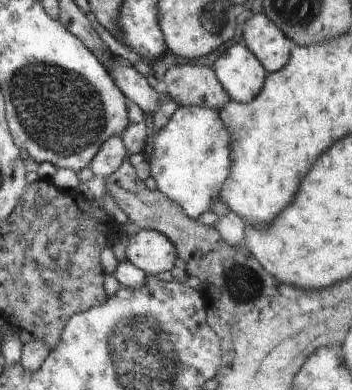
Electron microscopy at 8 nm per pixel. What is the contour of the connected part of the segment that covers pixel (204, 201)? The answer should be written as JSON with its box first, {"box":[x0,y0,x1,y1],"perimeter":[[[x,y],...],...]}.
{"box":[149,106,232,219],"perimeter":[[[177,106],[165,127],[153,135],[149,167],[157,189],[181,206],[190,218],[197,219],[220,199],[220,189],[232,162],[229,142],[229,132],[216,111],[207,106]]]}

